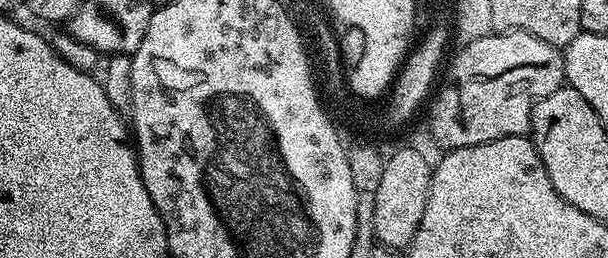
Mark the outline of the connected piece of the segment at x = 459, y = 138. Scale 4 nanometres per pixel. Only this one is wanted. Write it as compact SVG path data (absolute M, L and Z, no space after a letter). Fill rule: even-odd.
M511 30L509 32L491 32L486 34L478 40L473 40L468 44L464 52L455 53L453 55L454 63L450 66L450 71L446 74L446 83L437 87L436 93L433 95L432 103L434 107L430 110L430 125L428 130L433 134L436 142L442 148L449 148L455 150L461 146L475 146L476 144L484 144L485 142L491 142L492 140L500 140L501 138L507 138L508 136L516 136L521 134L523 136L531 133L530 117L534 111L534 106L540 100L544 100L544 96L548 96L552 92L559 90L564 85L564 79L566 73L564 72L564 64L562 63L562 54L559 47L548 44L544 40L540 40L536 36L531 34L525 34L522 30Z

